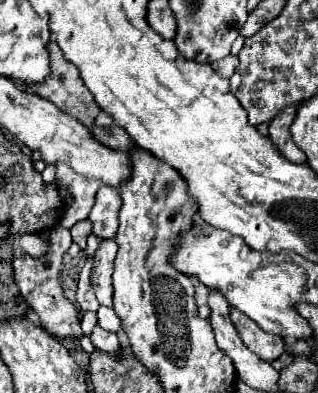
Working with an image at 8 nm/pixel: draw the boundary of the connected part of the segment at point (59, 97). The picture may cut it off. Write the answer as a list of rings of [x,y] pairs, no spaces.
[[[54,41],[48,43],[48,53],[52,65],[48,81],[40,81],[40,85],[20,85],[20,87],[52,101],[64,113],[76,117],[82,125],[92,129],[94,119],[100,113],[100,107],[96,105],[92,93],[88,93],[88,87],[84,85],[78,69],[68,59],[64,59],[62,49]]]

